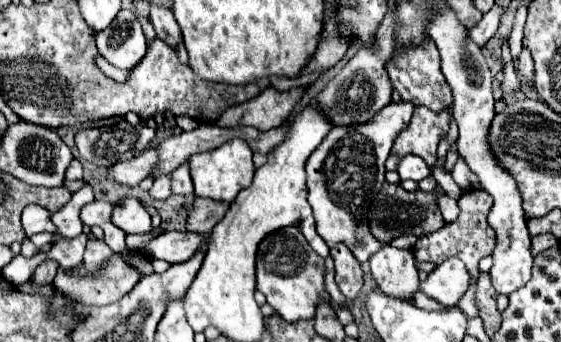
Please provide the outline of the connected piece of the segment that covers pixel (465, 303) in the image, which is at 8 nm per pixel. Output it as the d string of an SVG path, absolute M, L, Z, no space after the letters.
M468 190L460 200L460 216L452 224L444 224L440 230L428 234L426 238L420 238L414 246L416 258L420 262L432 262L432 264L442 264L446 258L460 258L471 275L472 284L458 302L458 308L468 314L468 316L478 316L476 308L475 289L478 276L480 274L478 264L482 256L488 256L494 250L494 230L488 226L486 216L490 212L490 194L484 190Z

